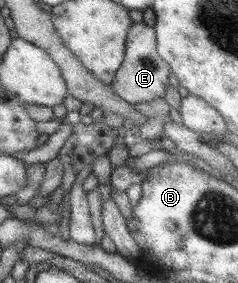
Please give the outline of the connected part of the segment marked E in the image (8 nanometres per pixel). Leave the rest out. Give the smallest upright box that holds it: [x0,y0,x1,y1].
[111,23,170,104]

